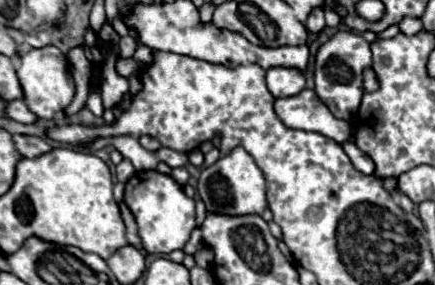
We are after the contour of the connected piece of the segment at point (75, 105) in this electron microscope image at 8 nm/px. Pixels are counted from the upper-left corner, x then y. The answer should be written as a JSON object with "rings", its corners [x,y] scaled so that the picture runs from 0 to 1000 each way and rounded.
{"rings":[[[168,168],[159,182],[159,218],[163,218],[163,263],[172,288],[175,323],[168,358],[149,386],[149,407],[168,407],[191,379],[205,330],[205,302],[209,302],[209,267],[214,267],[209,218],[195,204],[195,182],[186,168]]]}

